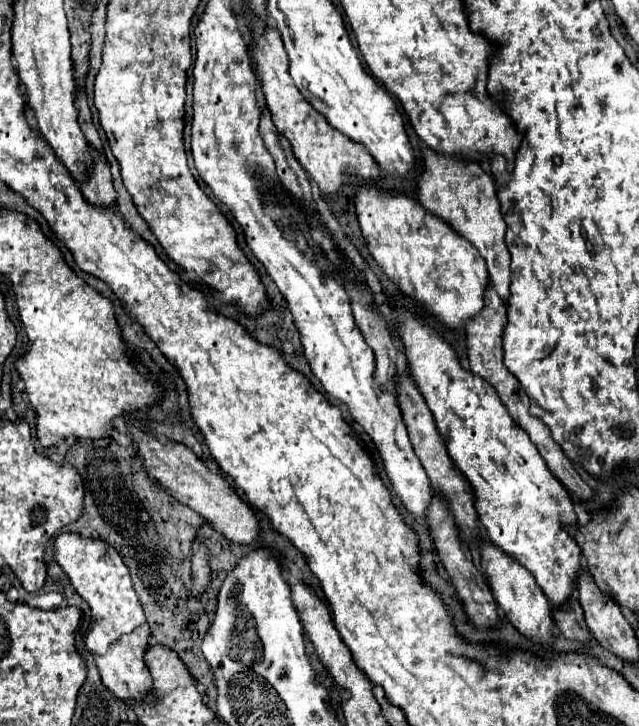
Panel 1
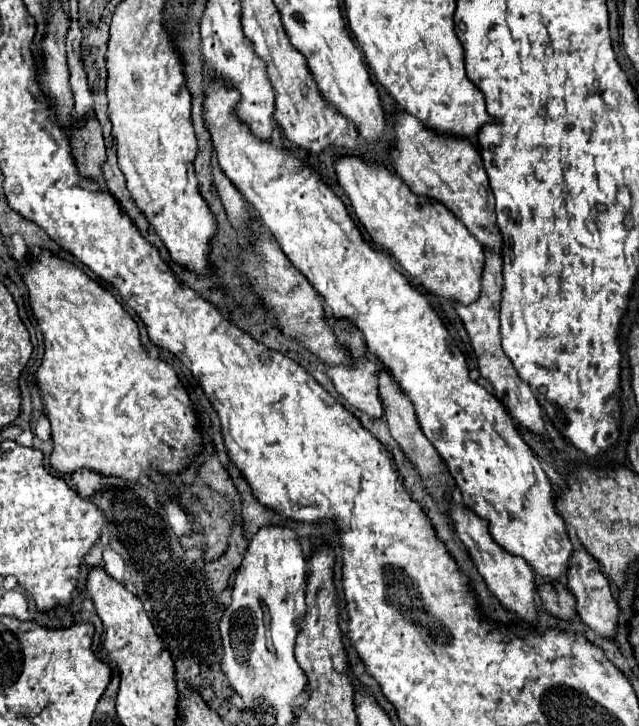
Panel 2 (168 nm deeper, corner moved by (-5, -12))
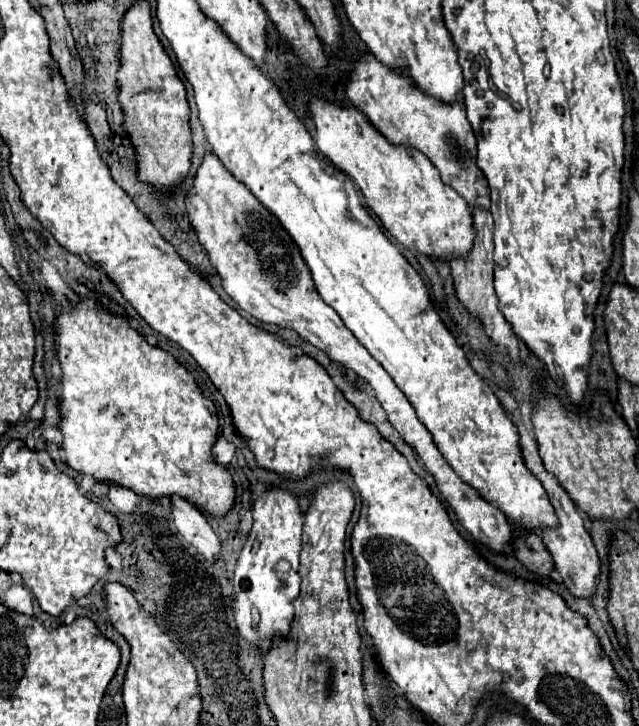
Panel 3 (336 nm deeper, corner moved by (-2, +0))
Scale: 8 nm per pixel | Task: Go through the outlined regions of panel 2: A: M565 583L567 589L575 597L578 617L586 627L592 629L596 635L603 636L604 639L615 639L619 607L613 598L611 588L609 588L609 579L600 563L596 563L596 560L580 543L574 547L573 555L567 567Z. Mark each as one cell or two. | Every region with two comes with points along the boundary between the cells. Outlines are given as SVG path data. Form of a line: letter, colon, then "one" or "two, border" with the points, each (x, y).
A: one

